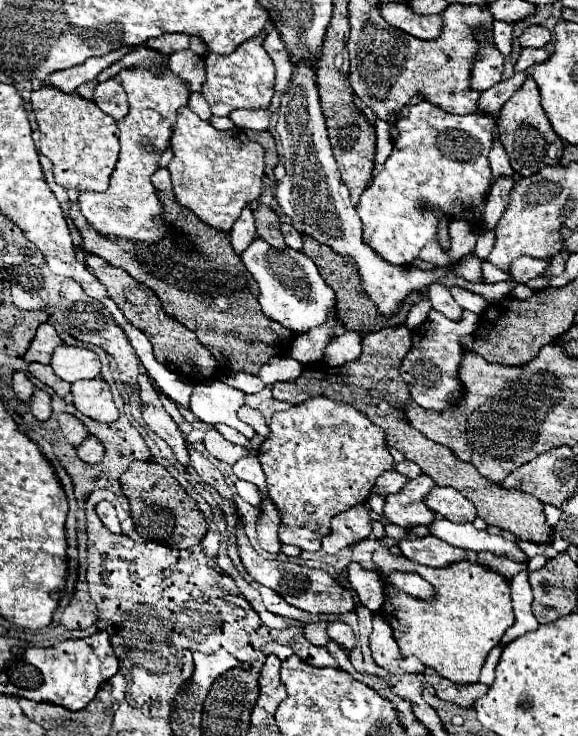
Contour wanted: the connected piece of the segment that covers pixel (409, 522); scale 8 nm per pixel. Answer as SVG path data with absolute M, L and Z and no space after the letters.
M420 474L418 478L410 480L400 492L386 496L384 518L402 528L434 522L436 514L426 504L426 496L434 486L436 482L426 474Z

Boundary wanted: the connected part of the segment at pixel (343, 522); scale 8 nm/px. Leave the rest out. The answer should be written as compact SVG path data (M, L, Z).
M368 501L342 512L331 520L331 532L322 538L322 550L328 554L336 554L364 538L372 532L371 510Z

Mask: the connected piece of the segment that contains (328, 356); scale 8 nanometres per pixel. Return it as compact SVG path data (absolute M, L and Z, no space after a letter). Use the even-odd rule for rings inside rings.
M346 330L344 334L336 336L328 344L328 350L324 352L324 360L330 366L342 366L356 360L360 356L360 342L362 342L362 336L358 332Z

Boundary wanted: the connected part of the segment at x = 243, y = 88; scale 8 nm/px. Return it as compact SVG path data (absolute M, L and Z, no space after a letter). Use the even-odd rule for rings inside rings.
M256 36L242 42L232 54L206 54L206 82L202 96L210 104L214 116L228 116L236 108L264 108L274 94L274 64L262 46L264 38Z

